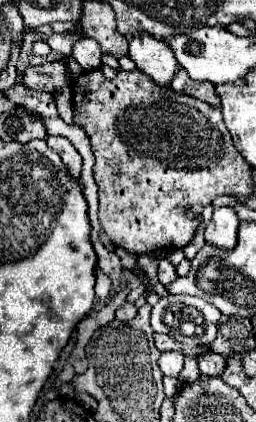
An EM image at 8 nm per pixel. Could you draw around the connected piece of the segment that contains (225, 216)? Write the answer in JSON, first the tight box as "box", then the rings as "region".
{"box":[206,206,240,248],"region":[[[228,206],[216,208],[210,224],[206,226],[206,242],[212,242],[214,246],[220,246],[220,248],[236,246],[238,224],[240,224],[240,218],[234,208],[228,208]]]}

